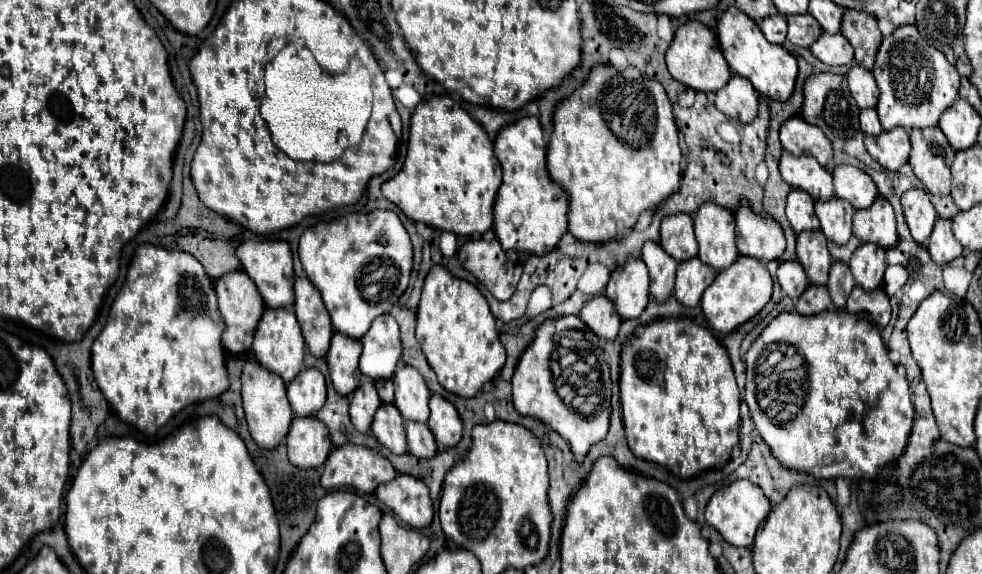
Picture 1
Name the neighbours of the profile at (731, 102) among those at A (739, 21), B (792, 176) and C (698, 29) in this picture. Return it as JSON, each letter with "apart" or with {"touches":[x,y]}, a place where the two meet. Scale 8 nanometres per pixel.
{"A":{"touches":[747,81]},"B":"apart","C":{"touches":[723,86]}}

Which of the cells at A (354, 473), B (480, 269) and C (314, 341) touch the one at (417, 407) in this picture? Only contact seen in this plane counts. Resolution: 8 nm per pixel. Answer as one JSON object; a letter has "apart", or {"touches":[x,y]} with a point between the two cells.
{"A":"apart","B":"apart","C":"apart"}

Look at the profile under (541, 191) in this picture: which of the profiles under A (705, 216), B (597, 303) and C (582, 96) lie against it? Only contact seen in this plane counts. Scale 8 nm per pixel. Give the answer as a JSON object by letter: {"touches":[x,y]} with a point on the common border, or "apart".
{"A":"apart","B":"apart","C":{"touches":[555,184]}}

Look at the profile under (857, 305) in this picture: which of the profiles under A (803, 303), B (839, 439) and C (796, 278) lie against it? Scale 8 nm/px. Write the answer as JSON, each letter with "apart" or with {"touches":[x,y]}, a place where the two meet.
{"A":"apart","B":{"touches":[864,314]},"C":"apart"}

